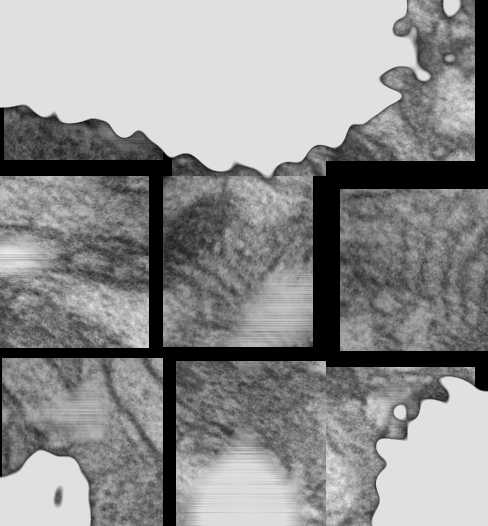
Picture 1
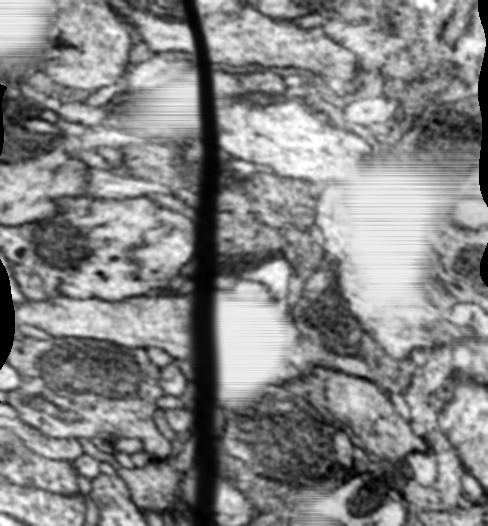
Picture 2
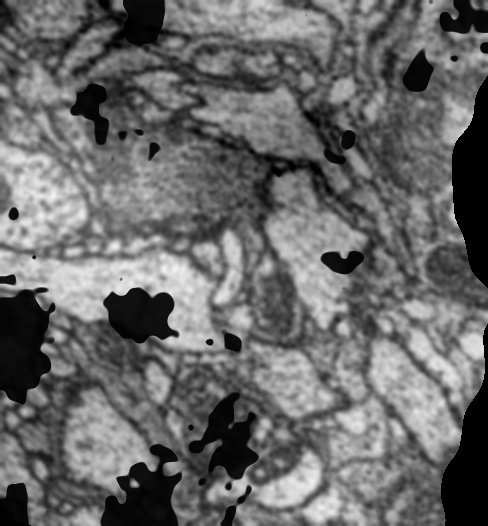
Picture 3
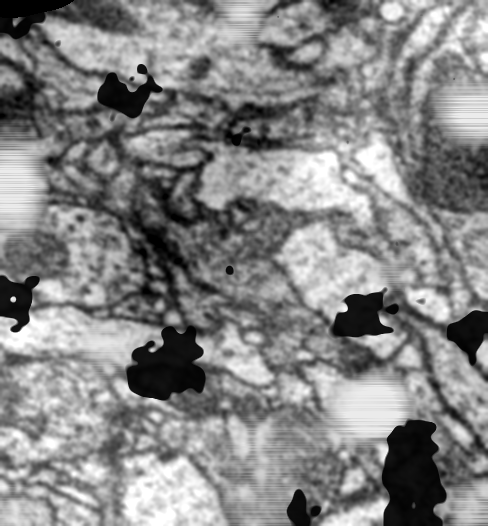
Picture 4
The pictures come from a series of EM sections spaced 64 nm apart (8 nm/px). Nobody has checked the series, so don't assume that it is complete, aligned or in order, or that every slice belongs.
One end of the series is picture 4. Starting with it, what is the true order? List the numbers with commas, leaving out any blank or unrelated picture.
4, 1, 3, 2

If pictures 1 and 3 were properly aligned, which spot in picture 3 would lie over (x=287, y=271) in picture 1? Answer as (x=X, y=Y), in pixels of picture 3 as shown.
(x=68, y=76)

